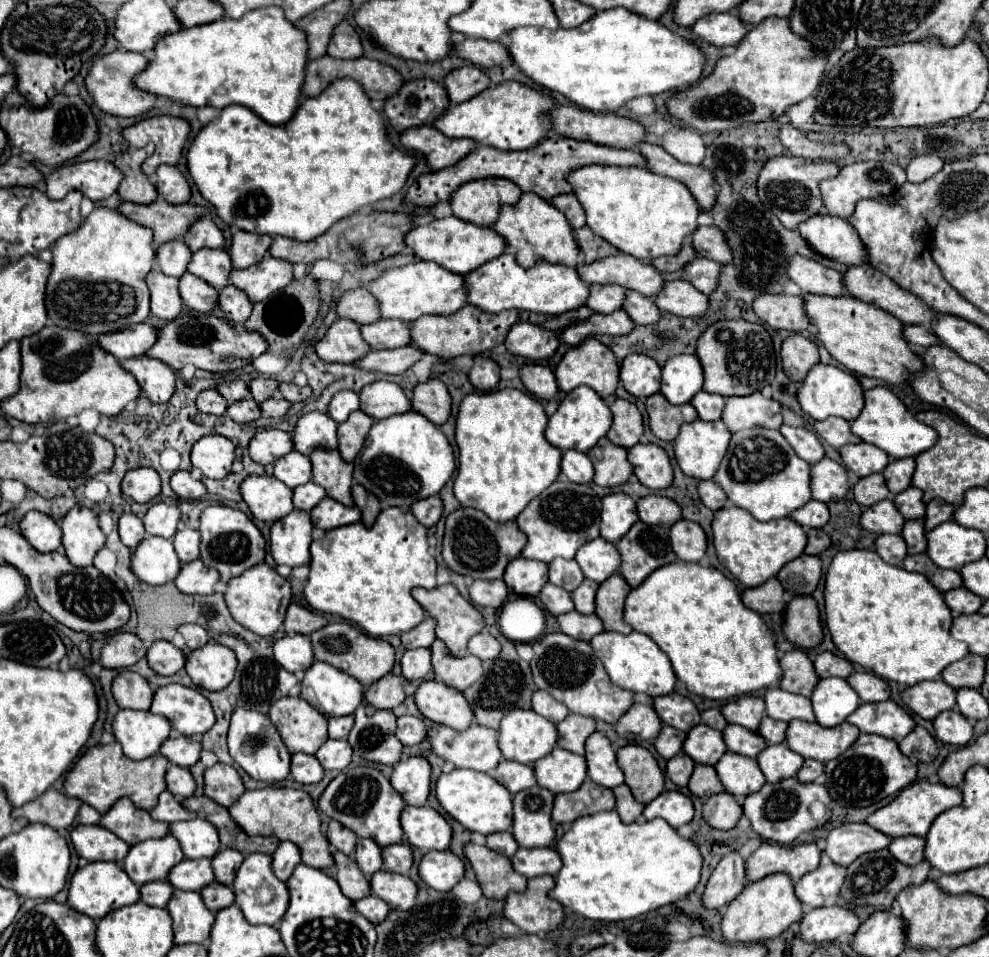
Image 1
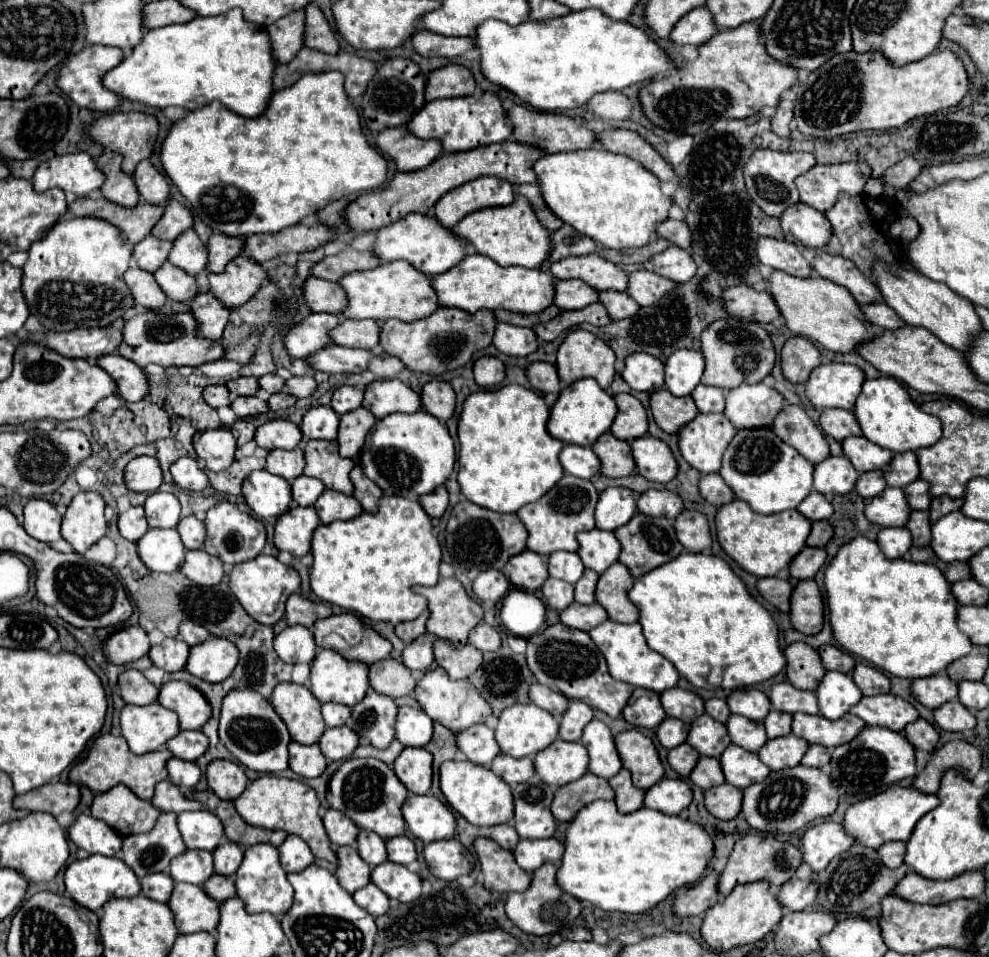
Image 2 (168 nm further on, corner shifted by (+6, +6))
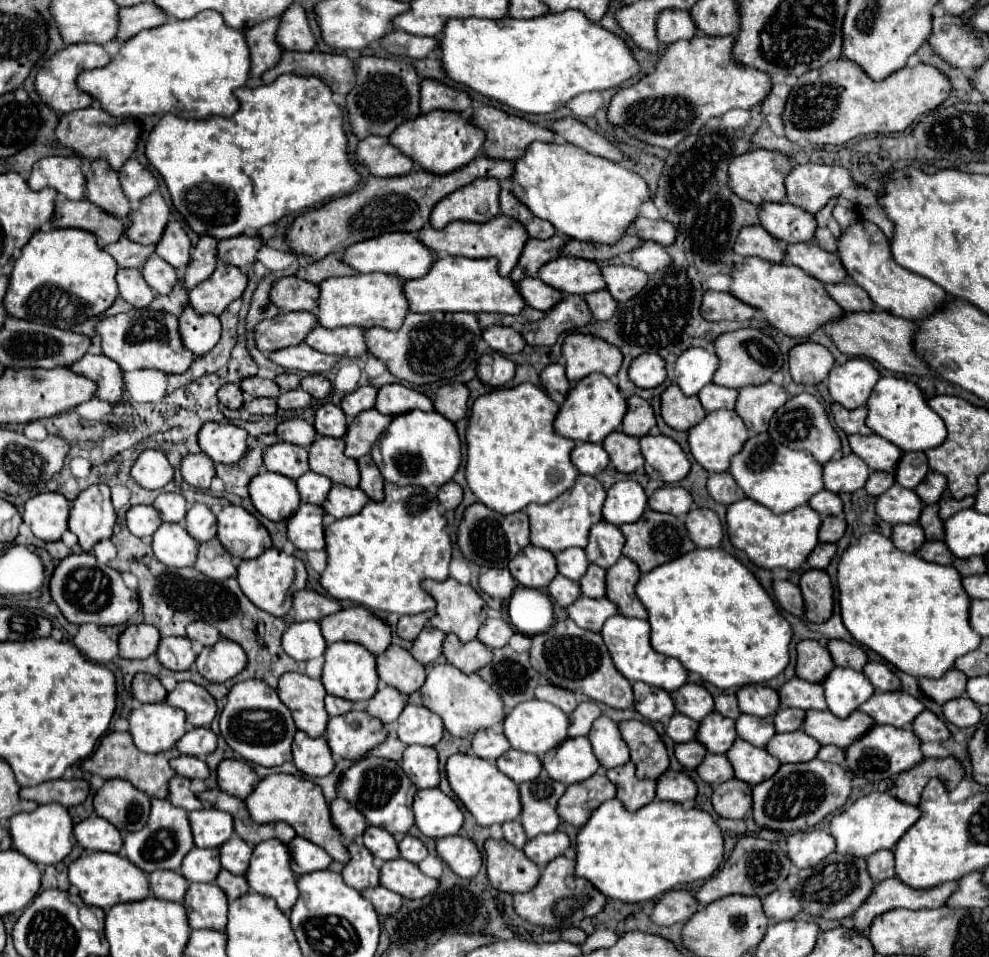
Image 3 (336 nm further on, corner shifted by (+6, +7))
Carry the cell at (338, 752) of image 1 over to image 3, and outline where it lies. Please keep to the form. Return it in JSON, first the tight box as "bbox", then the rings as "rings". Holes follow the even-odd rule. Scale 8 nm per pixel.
{"bbox":[326,711,386,759],"rings":[[[352,711],[346,717],[332,717],[326,729],[326,741],[336,759],[362,759],[372,747],[386,739],[386,725],[374,721],[374,717]]]}

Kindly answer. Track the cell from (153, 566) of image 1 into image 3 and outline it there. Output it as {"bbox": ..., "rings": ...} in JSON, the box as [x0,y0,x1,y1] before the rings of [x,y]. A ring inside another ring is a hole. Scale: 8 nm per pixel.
{"bbox":[152,523,198,567],"rings":[[[162,523],[152,535],[154,557],[168,567],[188,567],[194,565],[198,543],[186,533],[180,523]]]}

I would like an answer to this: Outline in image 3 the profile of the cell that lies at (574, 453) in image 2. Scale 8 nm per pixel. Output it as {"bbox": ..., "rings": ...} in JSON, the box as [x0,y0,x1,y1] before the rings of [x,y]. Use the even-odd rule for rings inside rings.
{"bbox":[570,443,610,475],"rings":[[[576,443],[570,457],[572,457],[574,467],[582,475],[598,475],[610,463],[602,445],[590,445],[590,443]]]}

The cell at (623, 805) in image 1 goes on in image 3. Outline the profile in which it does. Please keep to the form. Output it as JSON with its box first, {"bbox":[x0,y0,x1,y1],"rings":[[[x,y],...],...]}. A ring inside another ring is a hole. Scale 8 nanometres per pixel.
{"bbox":[606,761,656,811],"rings":[[[628,761],[626,765],[622,765],[618,769],[606,771],[606,777],[616,785],[616,789],[618,789],[616,799],[620,799],[628,811],[636,811],[636,809],[648,805],[650,801],[654,801],[654,797],[656,797],[656,781],[636,779],[632,761]]]}

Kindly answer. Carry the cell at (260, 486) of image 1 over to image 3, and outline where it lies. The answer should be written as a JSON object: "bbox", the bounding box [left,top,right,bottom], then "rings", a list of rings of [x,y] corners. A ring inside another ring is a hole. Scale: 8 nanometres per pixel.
{"bbox":[248,471,300,521],"rings":[[[264,471],[256,475],[250,481],[248,491],[250,491],[250,499],[256,511],[270,521],[290,519],[300,505],[296,483],[272,471]]]}

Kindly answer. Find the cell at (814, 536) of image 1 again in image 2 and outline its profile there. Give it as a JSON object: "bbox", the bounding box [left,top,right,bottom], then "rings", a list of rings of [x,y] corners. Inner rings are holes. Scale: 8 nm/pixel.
{"bbox":[806,520,834,546],"rings":[[[822,520],[822,522],[814,522],[812,524],[812,532],[806,540],[808,546],[826,546],[828,540],[834,536],[834,528],[828,520]]]}

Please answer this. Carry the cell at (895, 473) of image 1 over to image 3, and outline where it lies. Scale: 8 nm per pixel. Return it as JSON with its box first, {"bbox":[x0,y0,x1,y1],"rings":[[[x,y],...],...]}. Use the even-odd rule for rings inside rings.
{"bbox":[894,453,928,489],"rings":[[[902,453],[894,477],[898,485],[914,489],[924,479],[926,473],[928,473],[928,461],[924,453]]]}

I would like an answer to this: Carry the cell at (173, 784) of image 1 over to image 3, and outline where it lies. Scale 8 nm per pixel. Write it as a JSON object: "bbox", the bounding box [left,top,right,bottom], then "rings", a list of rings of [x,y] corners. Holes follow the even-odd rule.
{"bbox":[170,755,208,779],"rings":[[[180,755],[170,761],[170,767],[174,769],[176,775],[182,775],[186,779],[206,779],[208,777],[208,767],[206,767],[204,759],[200,759],[200,757]]]}

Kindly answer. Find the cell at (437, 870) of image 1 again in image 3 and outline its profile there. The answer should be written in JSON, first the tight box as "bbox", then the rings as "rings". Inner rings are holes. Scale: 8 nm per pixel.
{"bbox":[436,833,482,879],"rings":[[[460,833],[438,839],[436,853],[458,877],[470,879],[480,871],[480,865],[482,865],[480,851],[468,837]]]}

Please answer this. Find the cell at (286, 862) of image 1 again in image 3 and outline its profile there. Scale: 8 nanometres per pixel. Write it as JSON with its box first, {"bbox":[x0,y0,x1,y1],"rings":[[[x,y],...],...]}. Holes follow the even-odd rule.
{"bbox":[288,837,332,875],"rings":[[[294,837],[288,843],[288,849],[292,855],[292,871],[296,875],[304,875],[318,869],[328,869],[328,865],[332,863],[332,859],[322,847],[306,841],[304,837]]]}

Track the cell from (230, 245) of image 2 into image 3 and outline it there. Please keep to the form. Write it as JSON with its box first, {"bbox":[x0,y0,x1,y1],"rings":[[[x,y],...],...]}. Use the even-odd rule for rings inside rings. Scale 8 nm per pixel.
{"bbox":[184,235,218,289],"rings":[[[202,235],[192,253],[190,265],[186,267],[184,273],[186,289],[192,289],[194,285],[198,285],[198,281],[206,281],[214,273],[216,263],[218,263],[218,239]]]}

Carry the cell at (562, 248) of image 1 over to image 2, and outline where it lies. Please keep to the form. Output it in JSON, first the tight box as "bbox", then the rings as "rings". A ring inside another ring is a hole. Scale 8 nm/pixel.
{"bbox":[450,198,552,268],"rings":[[[514,198],[508,206],[486,208],[474,214],[468,214],[450,228],[454,236],[460,236],[466,244],[470,244],[478,254],[492,258],[502,266],[524,266],[524,268],[540,268],[552,250],[550,232],[538,222],[536,214],[532,212],[526,198]]]}

